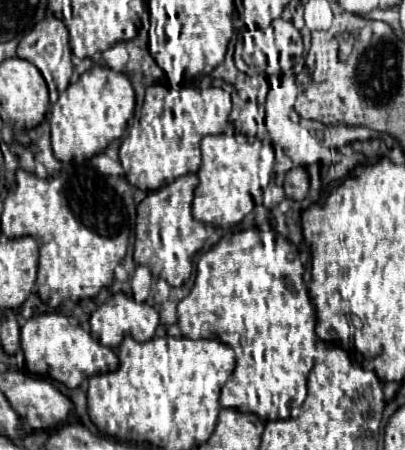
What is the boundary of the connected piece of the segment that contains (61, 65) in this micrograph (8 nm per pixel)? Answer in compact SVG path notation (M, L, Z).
M43 19L39 21L31 33L27 33L19 45L17 45L17 57L33 63L41 75L45 77L51 93L59 93L69 85L69 77L73 75L73 63L71 63L71 47L69 47L69 31L59 19Z

